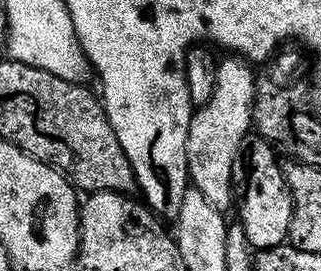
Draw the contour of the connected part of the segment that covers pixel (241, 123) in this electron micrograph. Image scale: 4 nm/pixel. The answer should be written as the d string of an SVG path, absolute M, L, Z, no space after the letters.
M237 56L222 57L217 64L215 92L207 104L196 107L189 119L187 132L187 164L192 189L198 190L215 209L225 212L234 205L233 165L246 134L253 126L254 67Z

